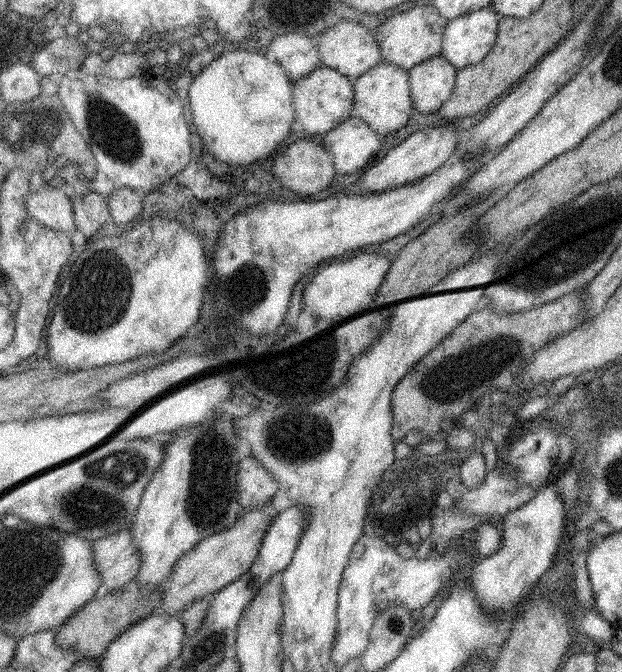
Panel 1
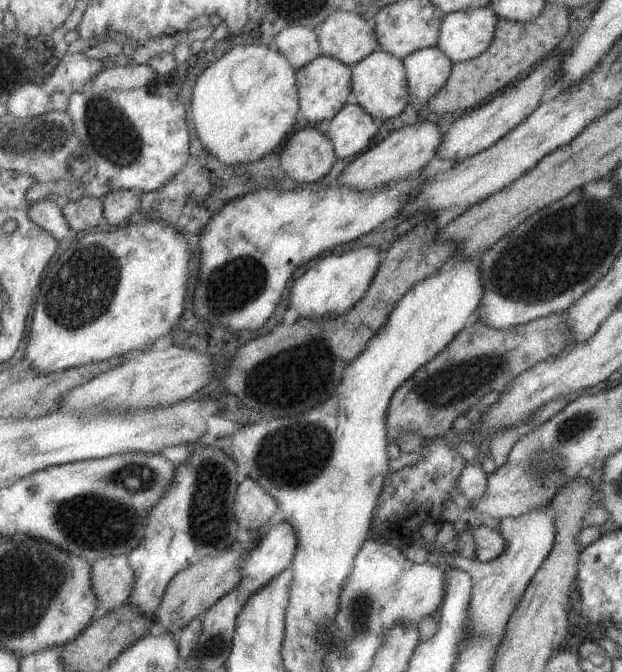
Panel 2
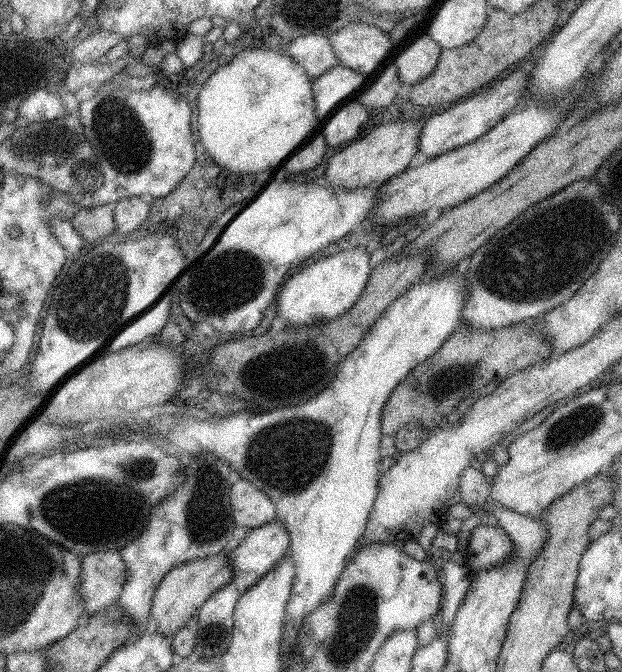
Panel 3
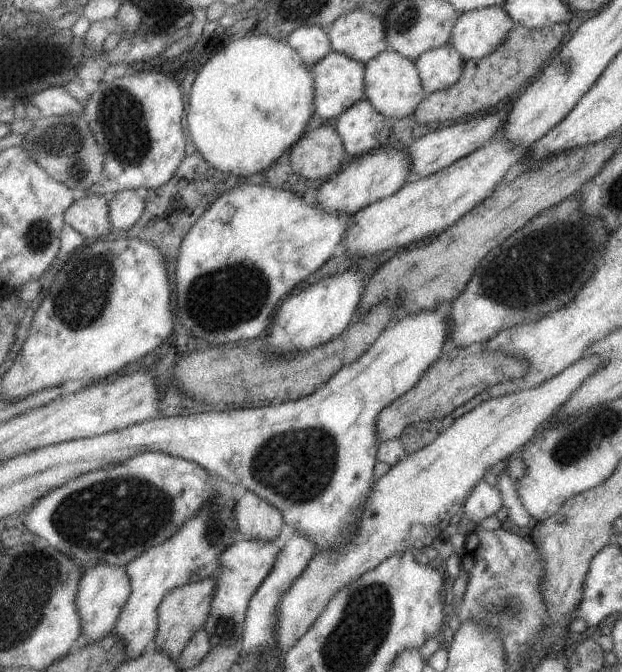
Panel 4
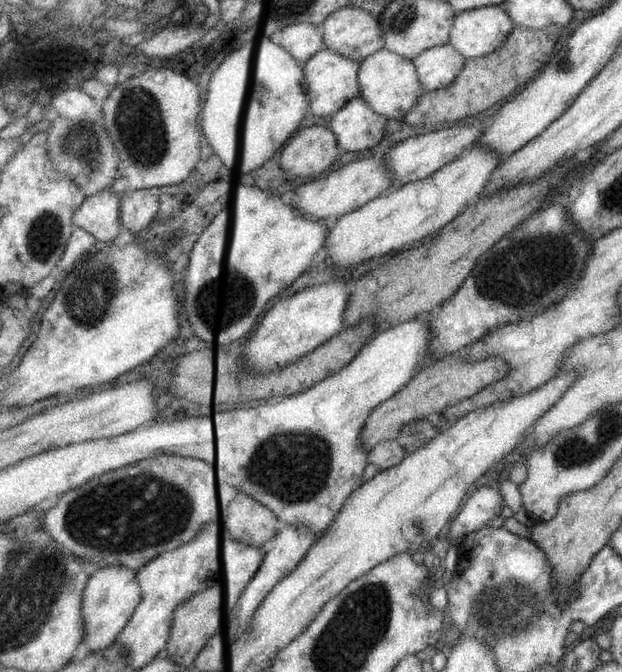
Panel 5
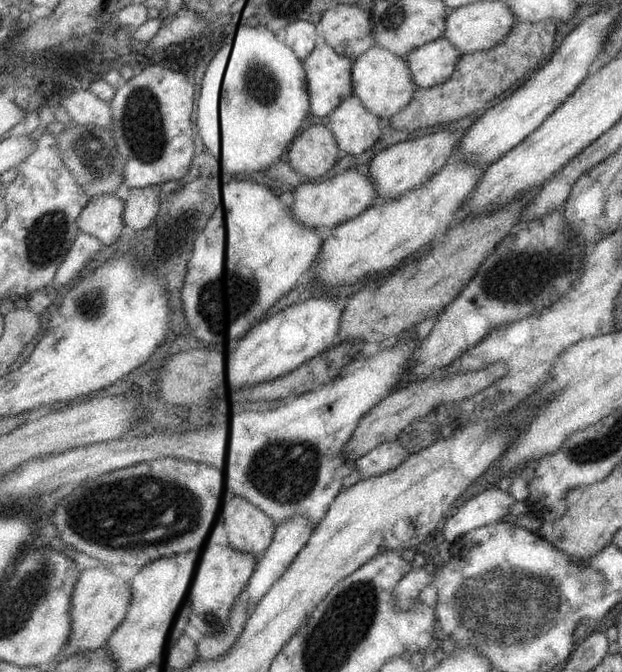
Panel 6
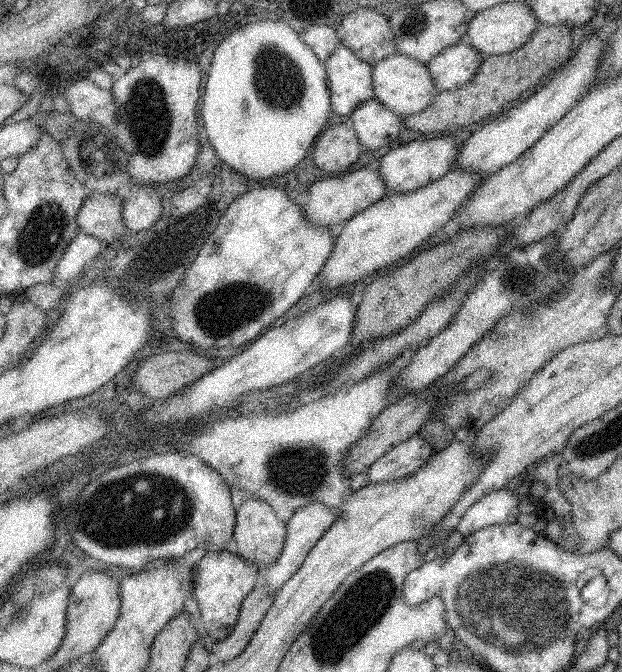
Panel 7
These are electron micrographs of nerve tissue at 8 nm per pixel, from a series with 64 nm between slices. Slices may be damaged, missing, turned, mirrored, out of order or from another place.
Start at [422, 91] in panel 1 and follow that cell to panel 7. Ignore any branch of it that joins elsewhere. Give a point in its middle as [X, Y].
[457, 66]

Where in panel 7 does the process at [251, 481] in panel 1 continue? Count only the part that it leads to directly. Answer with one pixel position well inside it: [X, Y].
[260, 537]

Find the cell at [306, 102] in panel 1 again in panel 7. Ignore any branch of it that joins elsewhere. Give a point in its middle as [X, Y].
[351, 80]

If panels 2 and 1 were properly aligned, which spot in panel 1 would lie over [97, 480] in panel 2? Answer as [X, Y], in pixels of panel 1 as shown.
[97, 465]

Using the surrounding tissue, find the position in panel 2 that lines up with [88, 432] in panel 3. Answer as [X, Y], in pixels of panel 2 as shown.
[98, 441]

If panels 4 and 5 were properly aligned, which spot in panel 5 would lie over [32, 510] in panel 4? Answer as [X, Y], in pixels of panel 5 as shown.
[40, 510]

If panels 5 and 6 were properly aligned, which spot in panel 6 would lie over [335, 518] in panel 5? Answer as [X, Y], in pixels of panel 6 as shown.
[323, 519]

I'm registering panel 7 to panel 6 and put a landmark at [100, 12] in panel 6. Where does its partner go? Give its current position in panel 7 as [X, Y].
[94, 0]

